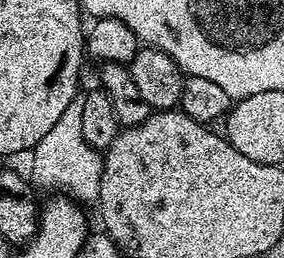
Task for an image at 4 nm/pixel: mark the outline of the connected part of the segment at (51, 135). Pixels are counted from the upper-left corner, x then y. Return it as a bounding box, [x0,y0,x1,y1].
[28,109,103,205]

